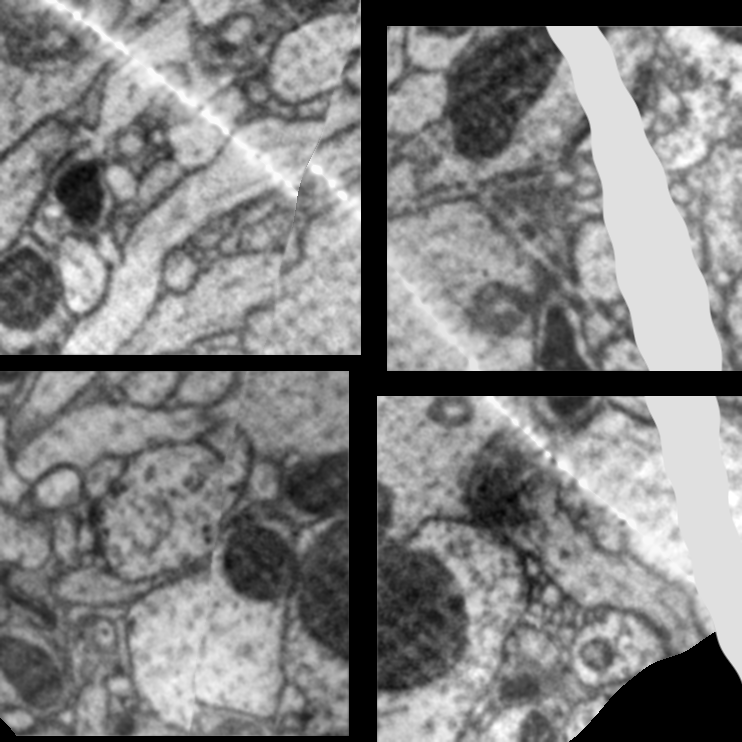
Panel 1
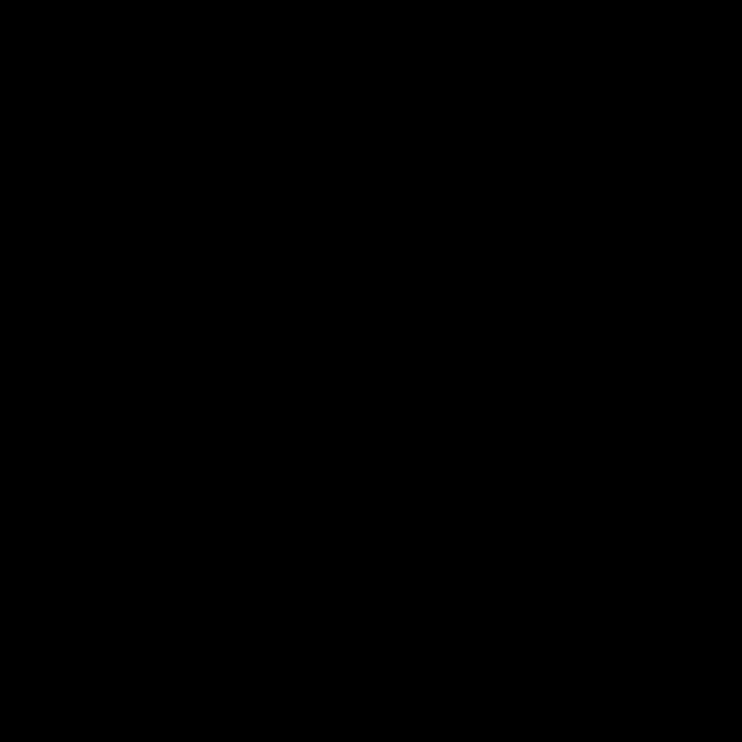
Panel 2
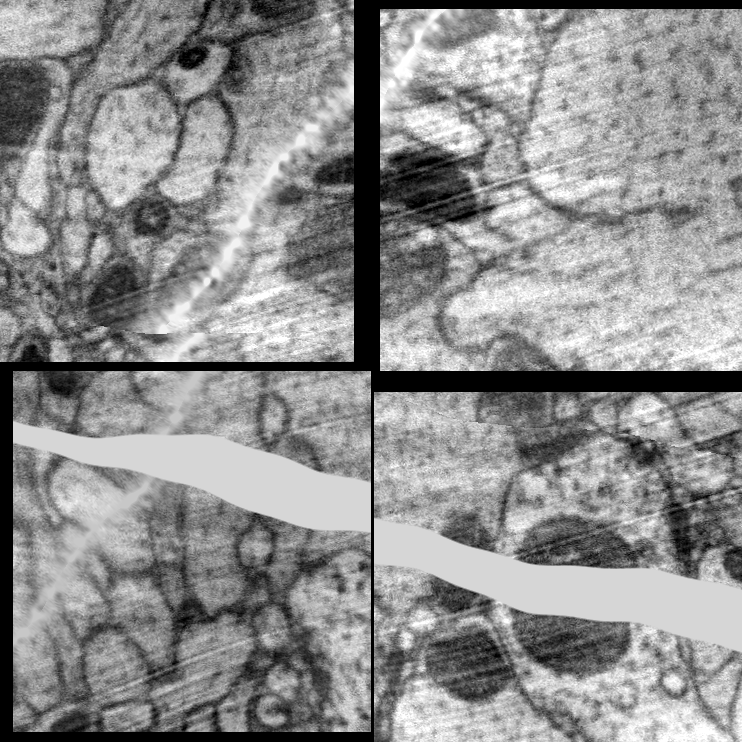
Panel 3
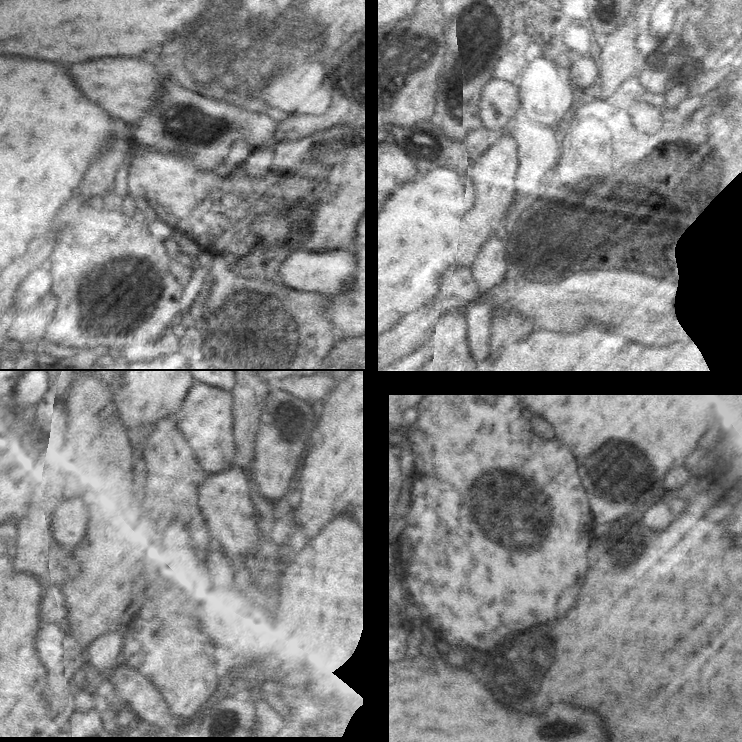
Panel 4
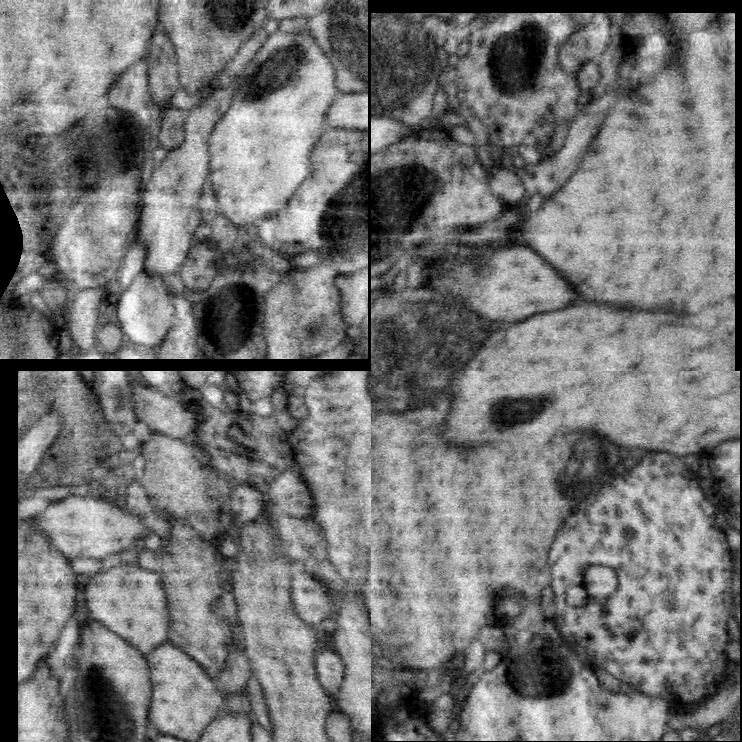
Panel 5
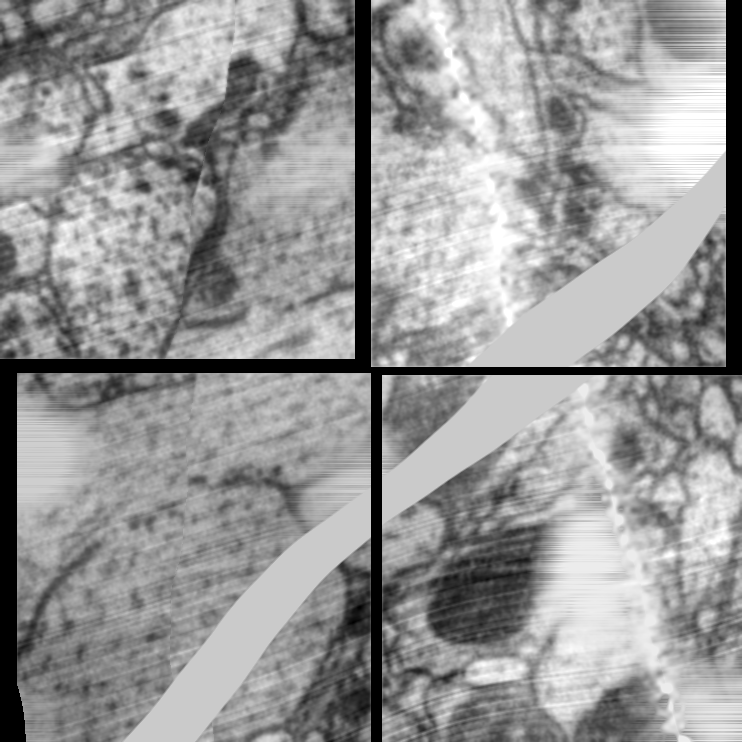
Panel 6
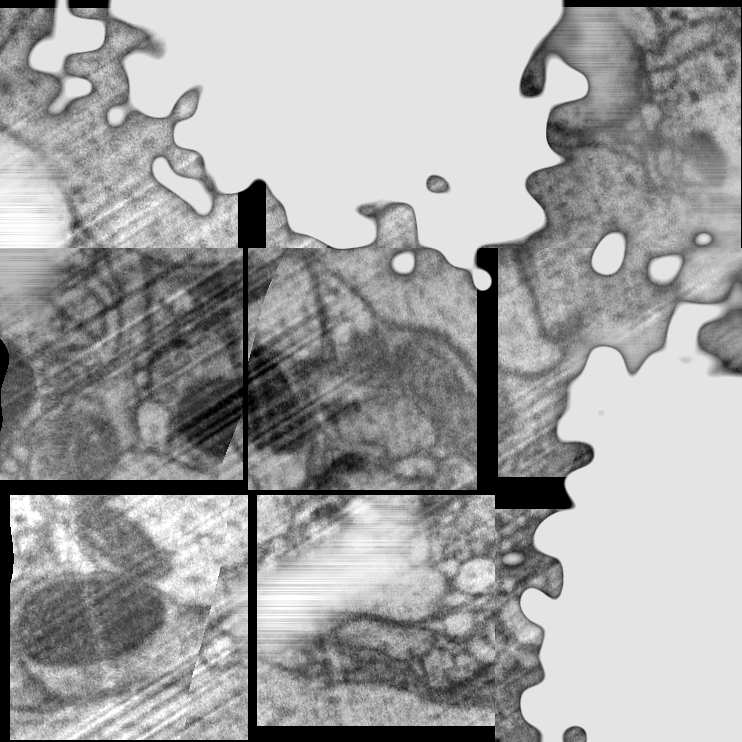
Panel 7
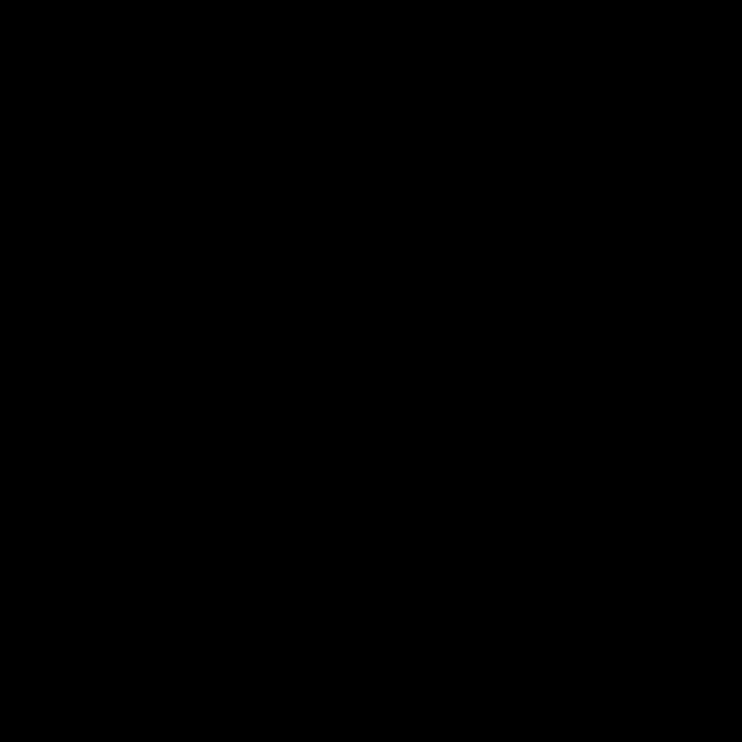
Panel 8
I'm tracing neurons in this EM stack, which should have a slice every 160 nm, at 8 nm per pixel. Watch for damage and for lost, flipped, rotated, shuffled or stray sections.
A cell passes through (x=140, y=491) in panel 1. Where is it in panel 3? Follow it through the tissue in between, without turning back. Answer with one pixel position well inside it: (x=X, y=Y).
(x=353, y=616)

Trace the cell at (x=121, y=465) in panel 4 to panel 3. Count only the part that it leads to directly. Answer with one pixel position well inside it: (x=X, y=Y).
(x=218, y=507)

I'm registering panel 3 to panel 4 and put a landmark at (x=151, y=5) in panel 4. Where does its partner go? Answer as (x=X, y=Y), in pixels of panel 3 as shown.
(x=471, y=309)

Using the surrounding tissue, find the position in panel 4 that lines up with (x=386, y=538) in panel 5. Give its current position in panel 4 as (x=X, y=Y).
(x=741, y=619)

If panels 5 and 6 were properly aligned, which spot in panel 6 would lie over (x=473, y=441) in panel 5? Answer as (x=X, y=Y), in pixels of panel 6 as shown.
(x=314, y=322)

